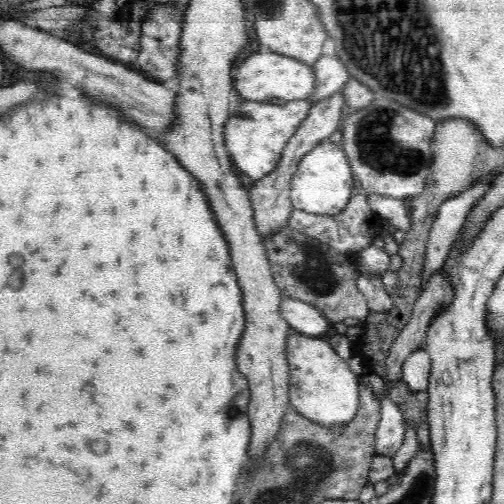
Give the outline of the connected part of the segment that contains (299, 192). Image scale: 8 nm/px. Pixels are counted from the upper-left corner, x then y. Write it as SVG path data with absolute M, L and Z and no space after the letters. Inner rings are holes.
M326 138L326 140L314 145L301 157L291 180L289 197L294 209L336 216L348 204L355 185L353 170L343 147Z

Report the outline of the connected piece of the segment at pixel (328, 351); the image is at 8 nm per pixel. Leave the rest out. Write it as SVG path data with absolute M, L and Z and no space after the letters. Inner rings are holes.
M306 333L292 334L285 340L285 358L289 366L289 404L296 412L320 425L344 425L353 420L360 406L357 376L322 338L308 338Z

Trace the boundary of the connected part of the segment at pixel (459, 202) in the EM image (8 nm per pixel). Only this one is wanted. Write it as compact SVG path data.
M488 174L488 176L484 176L482 180L478 180L470 190L466 190L466 192L460 193L460 196L456 196L456 198L448 198L448 200L444 200L442 204L440 204L440 208L438 208L437 218L432 224L432 228L429 230L429 239L426 244L426 252L425 252L425 260L424 260L424 268L422 268L422 287L423 289L425 282L438 270L442 269L447 258L450 253L451 246L455 242L457 238L458 232L461 230L461 226L464 225L463 222L466 220L466 216L470 214L471 208L481 199L481 196L493 185L493 180L500 174Z

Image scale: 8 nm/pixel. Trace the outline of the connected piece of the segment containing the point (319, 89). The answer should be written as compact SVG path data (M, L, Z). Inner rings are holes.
M322 55L315 62L313 68L317 82L316 86L314 86L314 94L308 96L310 104L328 98L335 92L342 91L344 85L351 79L348 69L338 56Z

